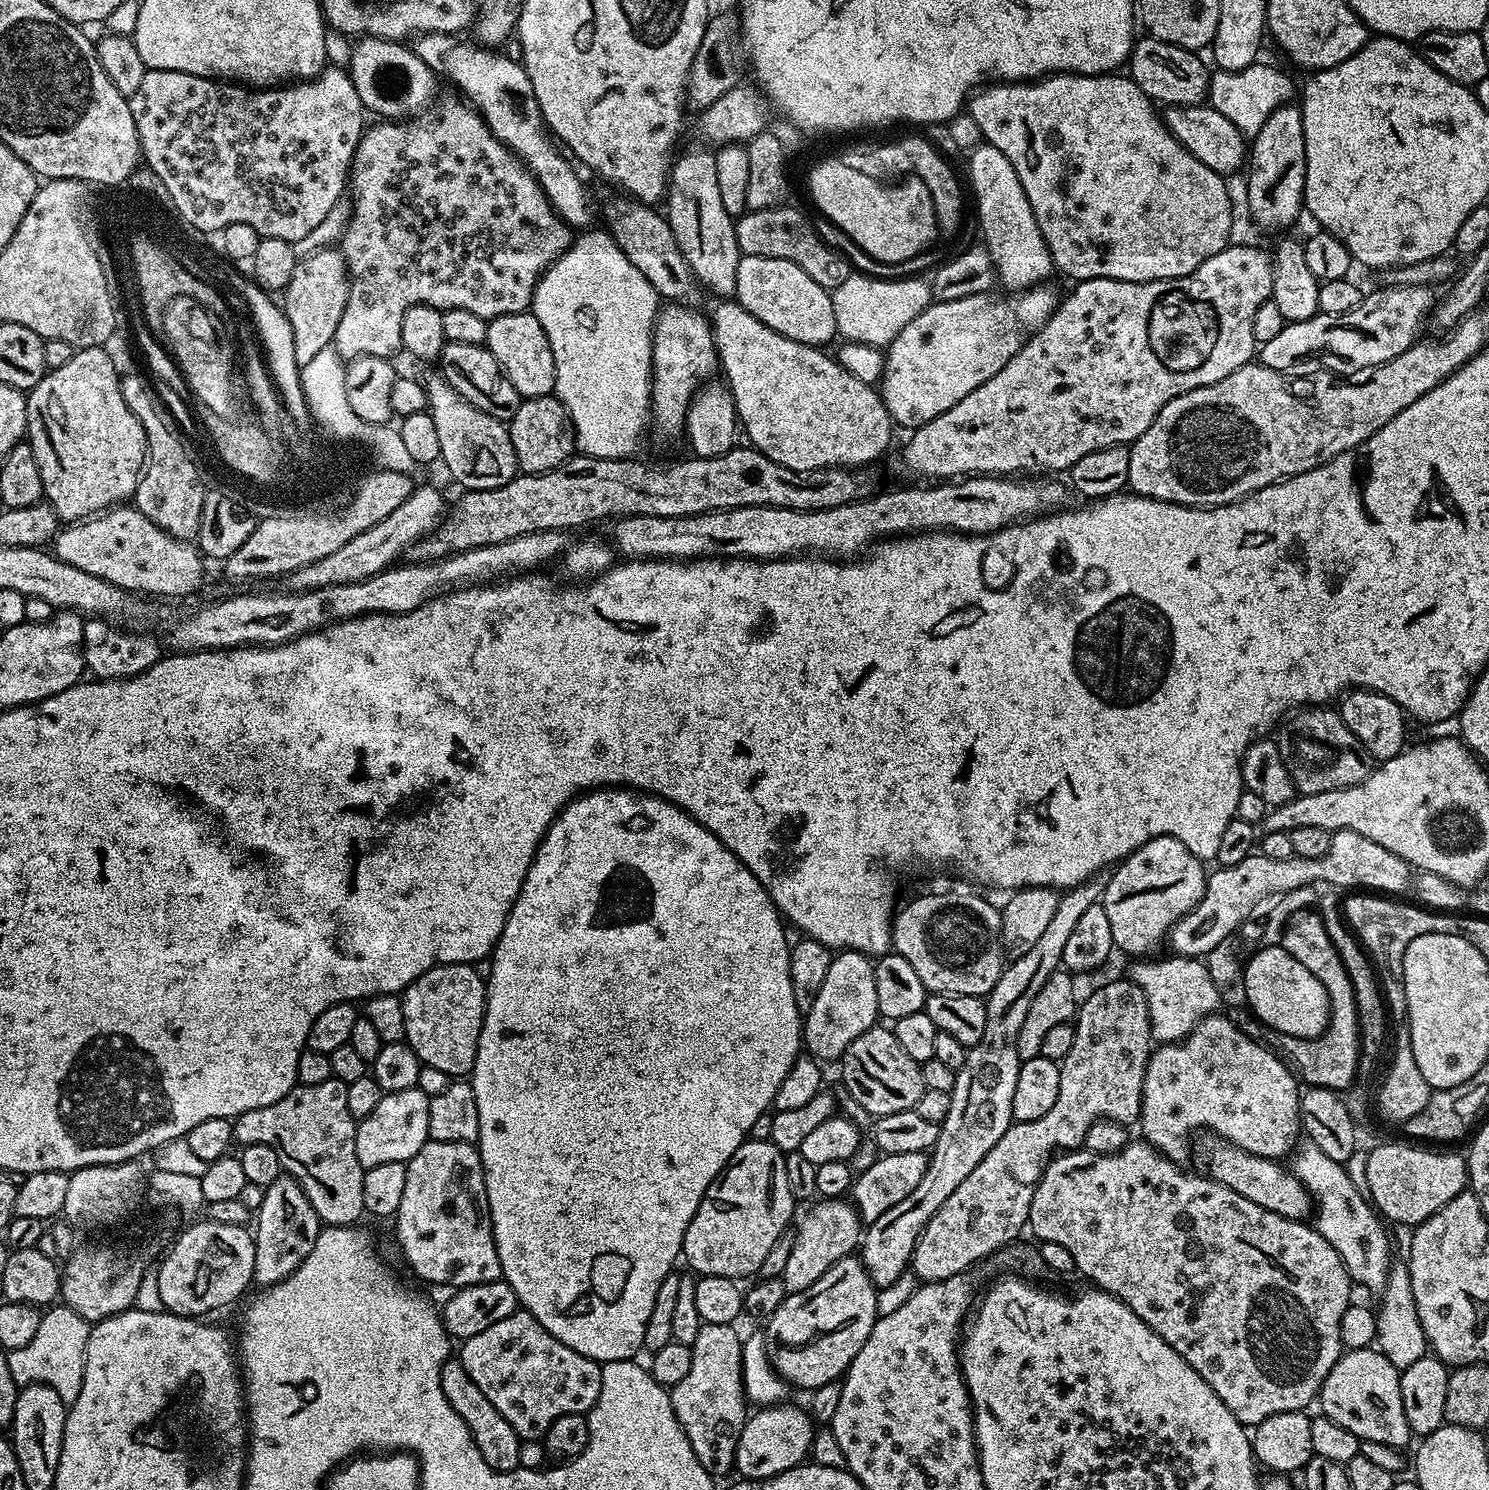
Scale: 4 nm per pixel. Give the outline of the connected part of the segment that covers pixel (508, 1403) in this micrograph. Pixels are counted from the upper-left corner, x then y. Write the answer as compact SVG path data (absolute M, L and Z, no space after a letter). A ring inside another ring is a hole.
M523 1310L502 1318L502 1322L494 1322L494 1326L486 1326L482 1334L474 1334L469 1340L459 1345L458 1359L466 1366L466 1374L474 1378L474 1386L490 1398L494 1410L514 1426L521 1440L543 1441L546 1430L554 1422L554 1418L562 1418L562 1414L587 1414L598 1402L598 1394L604 1390L604 1369L601 1361L591 1360L578 1350L570 1350L566 1342L558 1342L550 1330L546 1330L534 1318Z

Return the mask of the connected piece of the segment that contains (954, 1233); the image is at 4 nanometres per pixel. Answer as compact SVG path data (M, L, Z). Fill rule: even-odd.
M1121 978L1121 980L1112 980L1109 984L1104 984L1101 988L1096 988L1088 997L1083 997L1082 1003L1079 1005L1078 1011L1074 1017L1074 1046L1070 1046L1070 1054L1066 1054L1064 1059L1059 1061L1060 1077L1058 1078L1058 1098L1054 1098L1054 1106L1050 1106L1050 1110L1046 1110L1046 1114L1042 1114L1042 1118L1037 1120L1021 1120L1013 1122L1006 1130L1006 1134L1002 1134L1002 1138L998 1138L998 1142L994 1142L994 1150L990 1150L990 1154L986 1154L986 1158L982 1158L982 1162L978 1162L978 1166L974 1166L974 1170L970 1170L969 1176L954 1190L954 1194L950 1194L950 1198L946 1198L946 1202L942 1202L942 1206L938 1206L938 1210L930 1218L930 1222L920 1231L920 1240L914 1246L914 1254L910 1271L916 1275L917 1281L929 1284L930 1282L938 1282L946 1278L954 1278L955 1276L963 1276L969 1270L971 1264L976 1264L979 1260L984 1260L987 1256L995 1257L998 1250L1003 1250L1020 1236L1020 1231L1025 1231L1028 1215L1030 1214L1030 1198L1034 1198L1034 1190L1036 1184L1042 1178L1044 1167L1047 1166L1052 1157L1057 1155L1061 1150L1076 1150L1081 1147L1086 1138L1086 1130L1090 1130L1090 1126L1094 1126L1098 1120L1113 1120L1115 1124L1132 1126L1139 1121L1140 1107L1142 1106L1142 1082L1146 1074L1146 1066L1148 1058L1154 1051L1154 1041L1152 1039L1152 1031L1150 1030L1150 1014L1146 1006L1146 994L1142 994L1142 990L1137 984L1130 979Z

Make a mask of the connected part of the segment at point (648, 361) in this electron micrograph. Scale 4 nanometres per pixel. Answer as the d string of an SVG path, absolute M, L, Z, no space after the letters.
M584 230L573 239L571 246L557 258L552 265L547 268L540 281L536 284L536 289L532 295L532 315L542 322L542 330L546 330L546 338L550 338L550 350L554 350L554 370L556 371L556 391L554 393L557 400L566 406L566 410L572 419L572 425L576 431L576 452L593 456L594 458L614 458L623 460L631 457L632 452L640 444L640 435L644 432L644 427L649 427L652 414L652 326L656 322L656 314L662 307L660 295L646 282L646 274L638 271L626 258L616 244L615 239L607 231L592 232Z

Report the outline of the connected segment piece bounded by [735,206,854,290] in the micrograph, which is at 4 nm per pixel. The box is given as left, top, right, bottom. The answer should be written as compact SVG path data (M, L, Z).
M788 207L763 208L757 212L748 210L735 221L736 241L741 256L782 258L786 262L794 262L794 266L802 266L802 270L806 270L806 274L810 274L818 286L829 290L842 286L846 278L853 276L854 268L848 265L842 253L835 252L816 233L815 226L798 209Z

